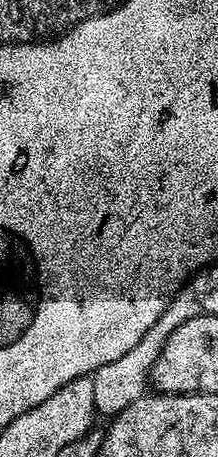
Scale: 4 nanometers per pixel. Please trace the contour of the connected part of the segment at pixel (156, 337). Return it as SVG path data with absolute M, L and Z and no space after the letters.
M189 289L178 291L169 301L165 313L157 317L153 329L149 329L149 333L145 333L145 337L141 337L141 341L137 341L137 345L133 345L133 349L125 353L125 357L117 357L117 361L109 361L109 365L101 365L101 369L97 369L94 375L90 376L93 381L93 401L96 412L100 416L114 417L129 405L133 405L133 401L148 394L151 370L157 357L165 349L165 341L169 341L177 325L185 325L187 319L197 317L199 314L201 314L199 302L195 294Z

